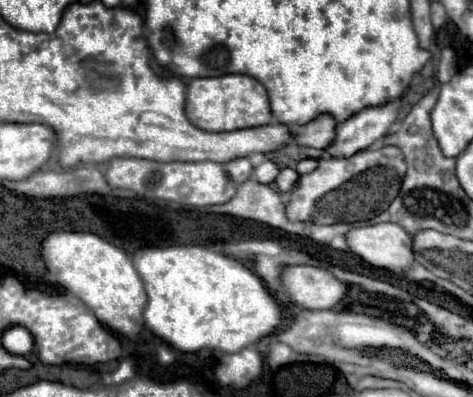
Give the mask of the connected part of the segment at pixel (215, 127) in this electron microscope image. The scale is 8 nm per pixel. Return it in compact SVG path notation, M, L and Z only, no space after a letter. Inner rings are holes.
M248 75L194 78L187 83L186 117L192 125L204 131L236 131L246 127L260 127L272 121L268 95L264 85Z

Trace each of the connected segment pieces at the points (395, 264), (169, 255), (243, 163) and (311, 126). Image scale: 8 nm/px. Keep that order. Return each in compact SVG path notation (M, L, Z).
M380 223L350 229L346 235L350 251L374 267L400 273L416 261L412 257L412 237L396 223Z
M221 243L202 245L178 245L178 247L148 247L140 249L132 257L134 267L144 281L148 293L148 305L144 311L146 327L168 341L172 347L184 353L196 353L200 349L214 349L222 353L238 353L240 349L258 343L266 335L272 335L280 329L284 315L274 295L268 291L264 281L248 269L238 259L225 255Z
M238 157L238 159L232 159L232 161L224 163L224 169L232 177L234 183L244 183L252 173L252 165L246 157Z
M318 115L314 121L310 121L302 127L294 127L292 139L296 145L302 145L302 147L324 149L334 139L334 127L336 127L334 117Z

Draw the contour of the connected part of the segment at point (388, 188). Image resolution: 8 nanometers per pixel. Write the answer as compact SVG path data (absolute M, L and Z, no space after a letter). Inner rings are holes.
M382 147L376 151L360 151L348 159L320 157L318 167L300 175L286 205L290 221L306 221L316 225L358 223L380 215L396 199L406 173L406 161L398 147Z

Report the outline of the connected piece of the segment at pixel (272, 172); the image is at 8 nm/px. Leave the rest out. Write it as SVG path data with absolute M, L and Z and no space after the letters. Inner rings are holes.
M264 161L254 169L254 177L260 183L272 183L276 179L276 175L278 175L278 167L272 161Z

